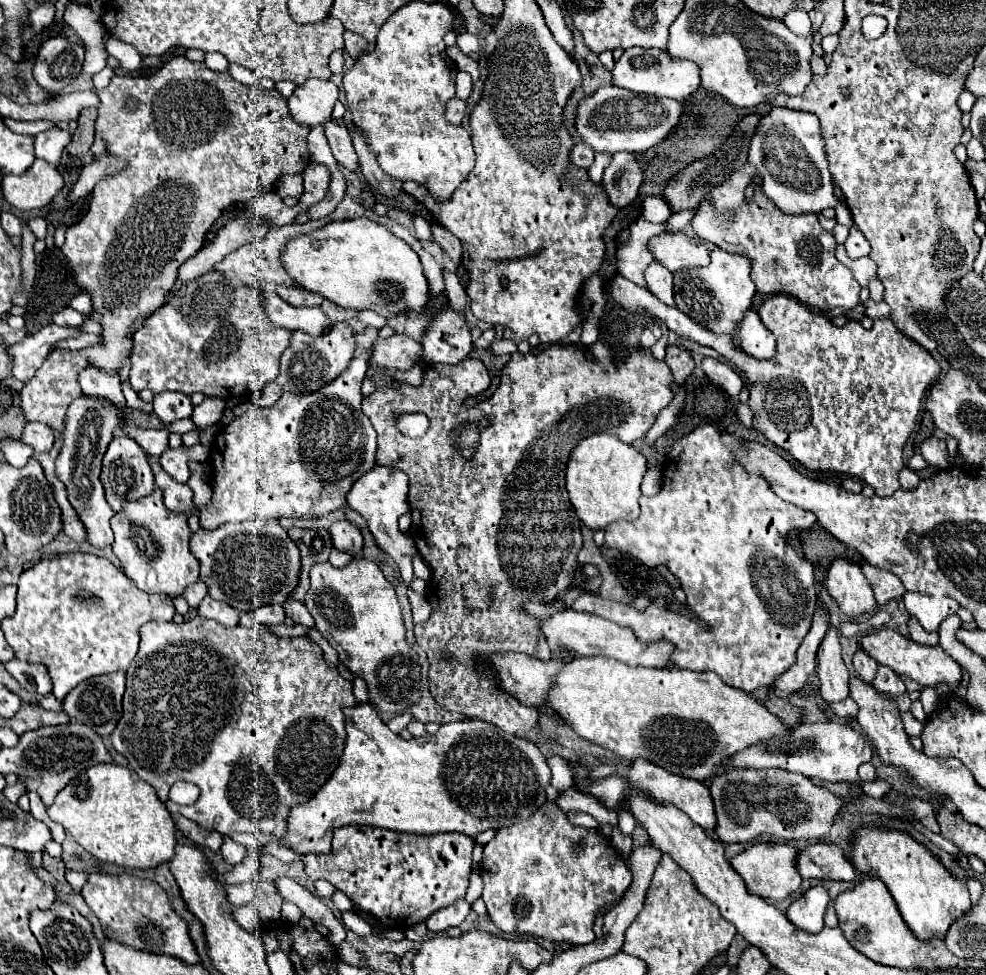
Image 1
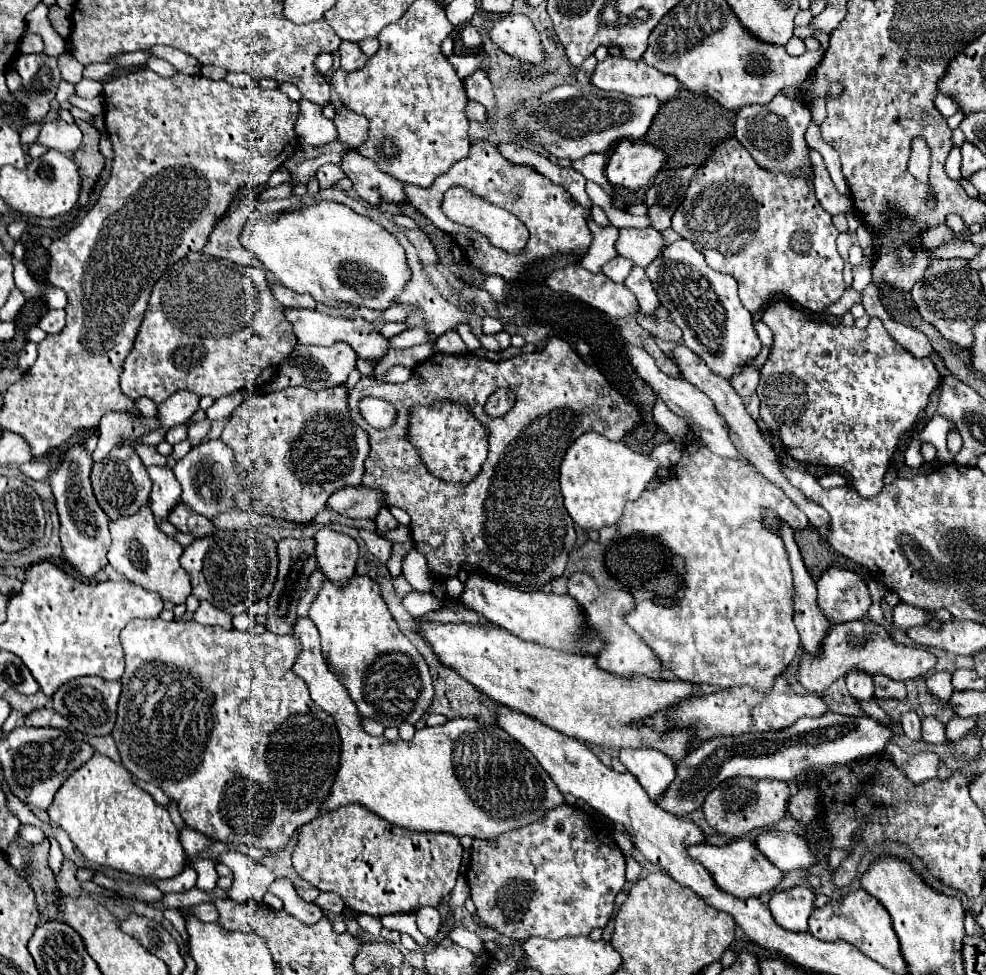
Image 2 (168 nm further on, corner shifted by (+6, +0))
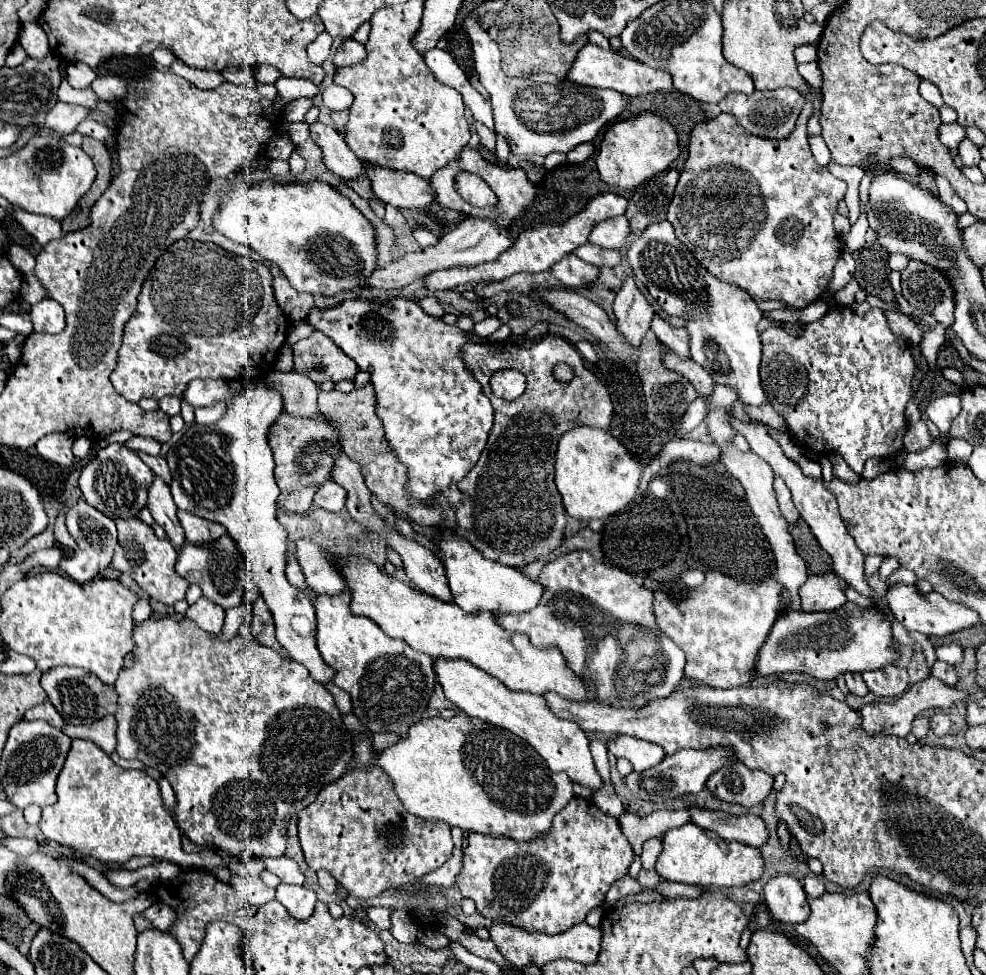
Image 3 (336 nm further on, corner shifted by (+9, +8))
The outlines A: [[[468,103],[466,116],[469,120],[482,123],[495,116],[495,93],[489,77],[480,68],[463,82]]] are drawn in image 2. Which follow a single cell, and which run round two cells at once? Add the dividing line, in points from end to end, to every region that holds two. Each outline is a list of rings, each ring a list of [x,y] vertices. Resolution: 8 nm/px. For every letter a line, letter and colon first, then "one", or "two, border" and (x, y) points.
A: two, border (468, 100), (476, 100), (485, 109), (489, 117)

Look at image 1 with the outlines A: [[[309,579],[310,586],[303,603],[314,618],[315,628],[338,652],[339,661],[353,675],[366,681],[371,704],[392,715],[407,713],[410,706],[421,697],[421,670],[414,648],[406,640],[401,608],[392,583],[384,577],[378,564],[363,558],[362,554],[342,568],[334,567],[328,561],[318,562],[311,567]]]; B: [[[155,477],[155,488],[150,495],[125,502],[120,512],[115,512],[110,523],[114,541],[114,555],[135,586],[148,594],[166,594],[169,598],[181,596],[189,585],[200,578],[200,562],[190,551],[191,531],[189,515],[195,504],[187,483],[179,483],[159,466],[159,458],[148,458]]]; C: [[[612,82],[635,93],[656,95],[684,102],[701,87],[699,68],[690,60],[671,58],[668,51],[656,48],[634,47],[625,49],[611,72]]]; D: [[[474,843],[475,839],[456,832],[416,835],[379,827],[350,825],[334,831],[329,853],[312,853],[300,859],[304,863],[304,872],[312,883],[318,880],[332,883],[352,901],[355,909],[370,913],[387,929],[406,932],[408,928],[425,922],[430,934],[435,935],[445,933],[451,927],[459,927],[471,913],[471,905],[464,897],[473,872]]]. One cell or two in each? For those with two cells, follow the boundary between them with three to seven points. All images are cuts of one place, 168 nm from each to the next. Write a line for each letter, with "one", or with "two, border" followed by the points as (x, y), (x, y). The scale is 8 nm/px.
A: one
B: two, border (155, 488), (157, 487), (161, 491), (162, 501), (169, 510), (184, 513), (188, 516)
C: one
D: two, border (463, 898), (459, 898), (448, 906), (440, 908), (425, 922)

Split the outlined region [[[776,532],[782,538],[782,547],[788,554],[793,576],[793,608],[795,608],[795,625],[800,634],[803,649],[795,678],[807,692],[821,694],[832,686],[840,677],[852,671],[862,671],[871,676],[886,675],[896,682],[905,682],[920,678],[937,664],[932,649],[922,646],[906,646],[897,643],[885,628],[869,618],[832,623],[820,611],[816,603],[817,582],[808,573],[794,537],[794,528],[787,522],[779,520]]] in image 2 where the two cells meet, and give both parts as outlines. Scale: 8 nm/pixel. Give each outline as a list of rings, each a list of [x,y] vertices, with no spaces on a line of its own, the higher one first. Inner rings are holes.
[[[779,520],[776,532],[778,536],[782,538],[782,547],[785,548],[785,551],[788,554],[788,560],[792,570],[795,625],[796,628],[798,628],[798,634],[800,634],[802,649],[808,650],[809,654],[819,654],[820,645],[823,643],[825,635],[828,634],[832,622],[823,615],[823,612],[820,611],[820,608],[816,603],[817,582],[816,579],[812,579],[812,576],[810,576],[810,573],[808,573],[807,567],[804,564],[800,549],[795,541],[794,528],[788,526],[787,522]]]
[[[869,618],[832,623],[820,645],[819,654],[809,654],[808,650],[803,650],[795,678],[807,692],[824,694],[825,690],[836,680],[840,680],[840,677],[846,676],[852,671],[862,671],[871,676],[886,675],[893,681],[905,682],[908,679],[920,678],[927,671],[932,671],[937,664],[937,657],[932,649],[917,645],[901,645],[892,638],[882,625],[869,620]]]

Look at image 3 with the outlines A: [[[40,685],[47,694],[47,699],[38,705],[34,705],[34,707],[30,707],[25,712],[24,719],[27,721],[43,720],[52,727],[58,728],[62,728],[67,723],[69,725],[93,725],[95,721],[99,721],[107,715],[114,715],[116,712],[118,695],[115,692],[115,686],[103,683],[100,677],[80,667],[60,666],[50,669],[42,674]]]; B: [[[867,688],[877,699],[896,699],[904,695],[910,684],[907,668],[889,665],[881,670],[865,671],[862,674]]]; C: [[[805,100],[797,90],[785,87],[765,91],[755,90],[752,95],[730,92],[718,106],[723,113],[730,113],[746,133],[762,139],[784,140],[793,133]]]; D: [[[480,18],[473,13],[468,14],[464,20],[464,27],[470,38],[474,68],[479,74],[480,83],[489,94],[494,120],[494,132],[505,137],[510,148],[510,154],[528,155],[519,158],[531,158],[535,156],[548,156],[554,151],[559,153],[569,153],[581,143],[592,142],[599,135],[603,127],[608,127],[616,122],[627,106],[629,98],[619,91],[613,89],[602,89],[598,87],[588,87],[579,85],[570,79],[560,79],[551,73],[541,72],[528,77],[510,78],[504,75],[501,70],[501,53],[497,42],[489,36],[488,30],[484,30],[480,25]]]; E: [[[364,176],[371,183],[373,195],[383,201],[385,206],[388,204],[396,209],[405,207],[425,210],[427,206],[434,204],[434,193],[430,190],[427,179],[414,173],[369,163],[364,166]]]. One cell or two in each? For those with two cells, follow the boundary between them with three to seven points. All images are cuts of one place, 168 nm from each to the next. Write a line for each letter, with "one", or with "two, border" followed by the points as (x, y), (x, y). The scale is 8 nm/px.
A: two, border (46, 699), (55, 707), (66, 723)
B: one
C: one
D: one
E: one

